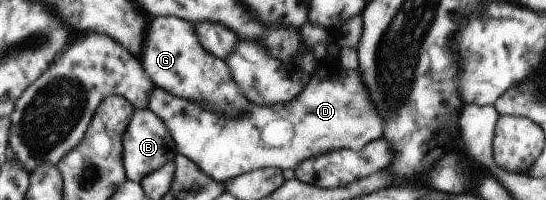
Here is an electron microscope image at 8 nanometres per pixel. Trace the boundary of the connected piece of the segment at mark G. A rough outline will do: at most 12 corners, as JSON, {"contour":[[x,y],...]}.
{"contour":[[178,17],[144,35],[148,77],[224,113],[244,107],[226,63]]}

